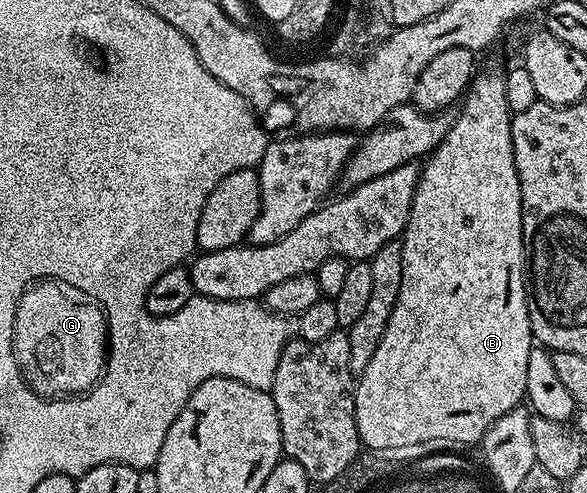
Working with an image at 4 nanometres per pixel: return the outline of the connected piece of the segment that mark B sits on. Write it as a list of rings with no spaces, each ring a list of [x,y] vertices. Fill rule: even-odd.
[[[483,69],[463,94],[464,106],[455,114],[450,131],[423,162],[400,241],[402,287],[382,343],[356,381],[356,426],[368,449],[402,449],[409,442],[420,447],[430,443],[426,441],[476,445],[500,416],[526,397],[526,363],[530,363],[534,338],[528,314],[520,180],[514,167],[514,114],[506,103],[505,70]]]

